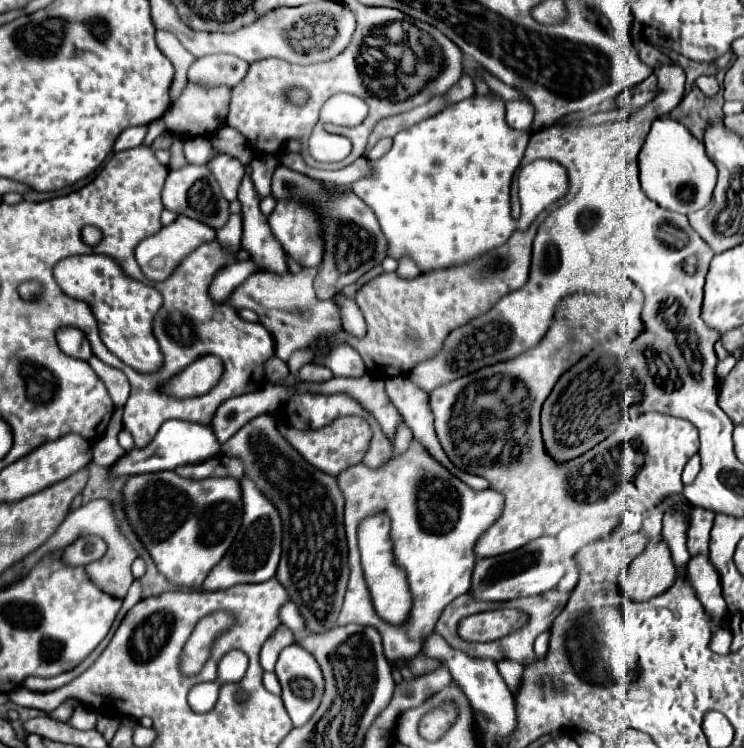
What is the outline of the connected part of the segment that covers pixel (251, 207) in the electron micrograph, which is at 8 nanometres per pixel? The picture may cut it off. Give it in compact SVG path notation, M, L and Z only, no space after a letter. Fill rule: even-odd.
M245 172L237 200L241 202L241 218L243 218L243 236L241 236L241 248L245 248L251 258L263 266L267 272L287 272L285 264L285 252L279 244L279 240L273 236L267 216L259 210L259 194L253 188L249 172Z

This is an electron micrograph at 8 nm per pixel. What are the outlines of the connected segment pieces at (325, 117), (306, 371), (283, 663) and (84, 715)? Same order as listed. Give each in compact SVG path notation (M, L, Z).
M333 94L321 108L321 124L335 124L353 128L361 124L367 116L367 104L359 96L353 94Z
M307 364L299 370L299 379L306 382L325 382L333 377L331 370L325 368L325 366L313 366L313 364Z
M287 646L279 654L275 674L281 682L283 704L285 704L287 714L293 720L293 726L303 726L319 708L319 702L321 702L321 696L325 690L325 680L323 680L323 674L321 674L317 660L307 650L303 650L301 646Z
M81 704L81 706L77 706L77 710L73 712L69 724L71 724L73 728L79 728L79 730L91 730L91 728L95 728L95 720L97 720L97 712L95 712L91 706Z

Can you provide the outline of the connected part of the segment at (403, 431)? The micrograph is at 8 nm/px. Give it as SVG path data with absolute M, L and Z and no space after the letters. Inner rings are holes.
M402 422L397 429L395 438L393 439L394 453L402 454L405 452L412 439L413 436L411 430L405 422Z

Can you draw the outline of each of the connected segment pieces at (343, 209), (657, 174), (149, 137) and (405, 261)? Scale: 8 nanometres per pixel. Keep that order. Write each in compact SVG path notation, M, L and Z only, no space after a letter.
M277 166L273 174L273 196L279 198L295 198L307 204L315 204L325 228L325 258L315 278L315 292L319 300L329 300L333 294L341 292L343 286L357 282L365 272L373 266L379 266L387 256L387 240L379 228L379 222L373 210L359 200L353 192L335 194L323 188L323 182L293 172L285 166Z
M657 118L639 152L639 180L643 192L661 208L691 214L711 202L717 182L717 168L709 160L703 142L693 138L681 122L675 122L673 118Z
M161 119L152 122L150 125L152 126L148 126L148 132L146 134L145 140L143 141L143 144L147 147L150 147L153 143L153 140L166 130L165 123Z
M403 256L399 260L399 268L397 268L397 274L403 276L403 278L415 278L419 274L419 268L415 266L415 262L411 262L411 258Z

